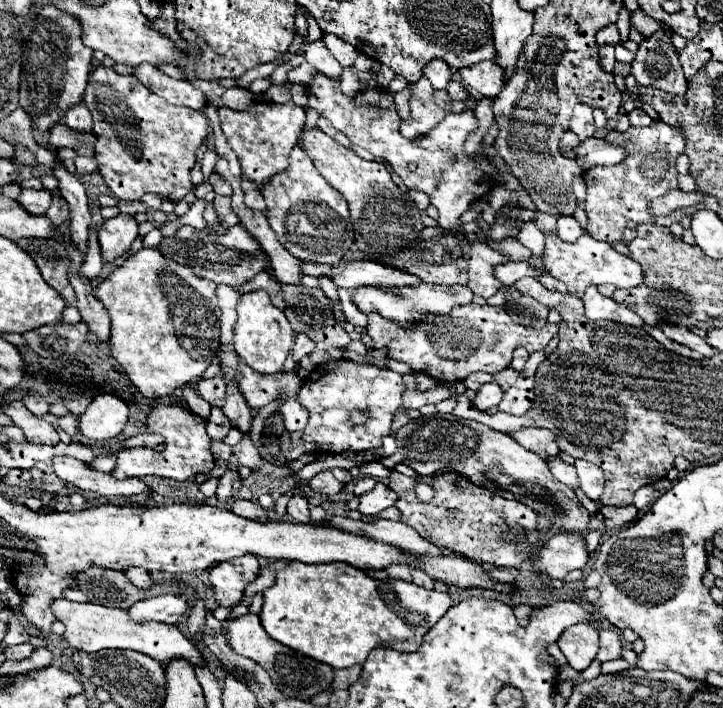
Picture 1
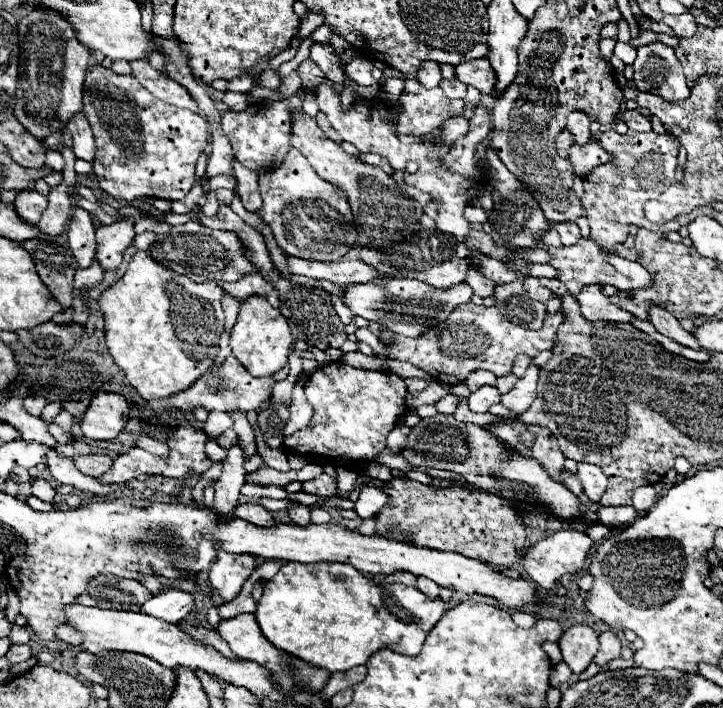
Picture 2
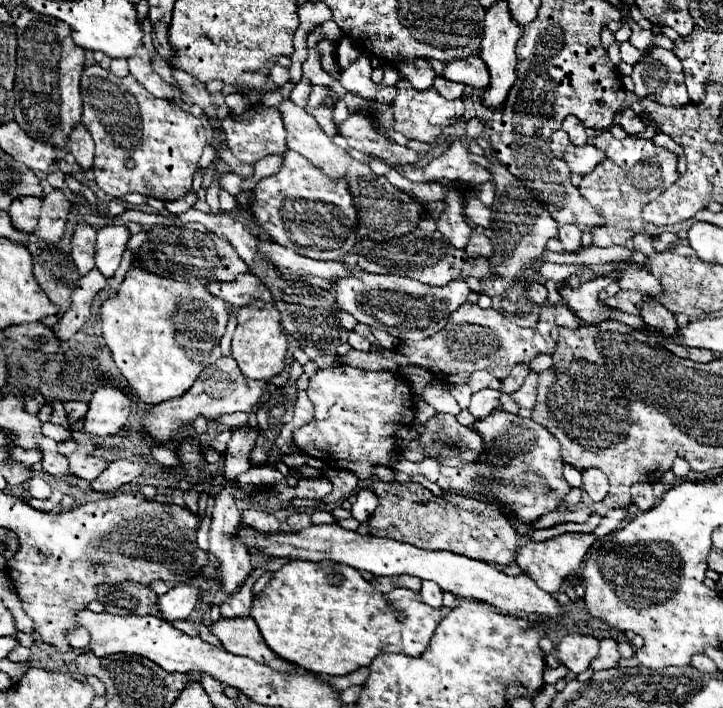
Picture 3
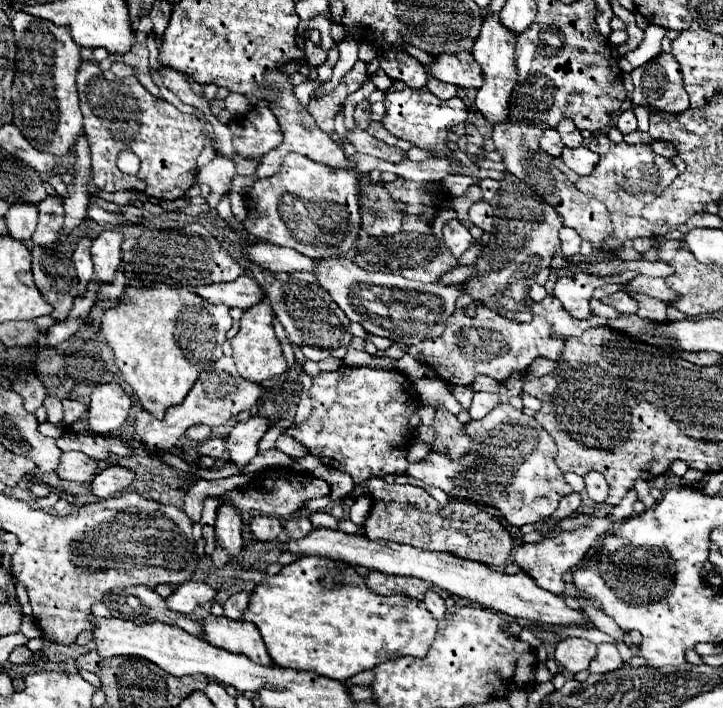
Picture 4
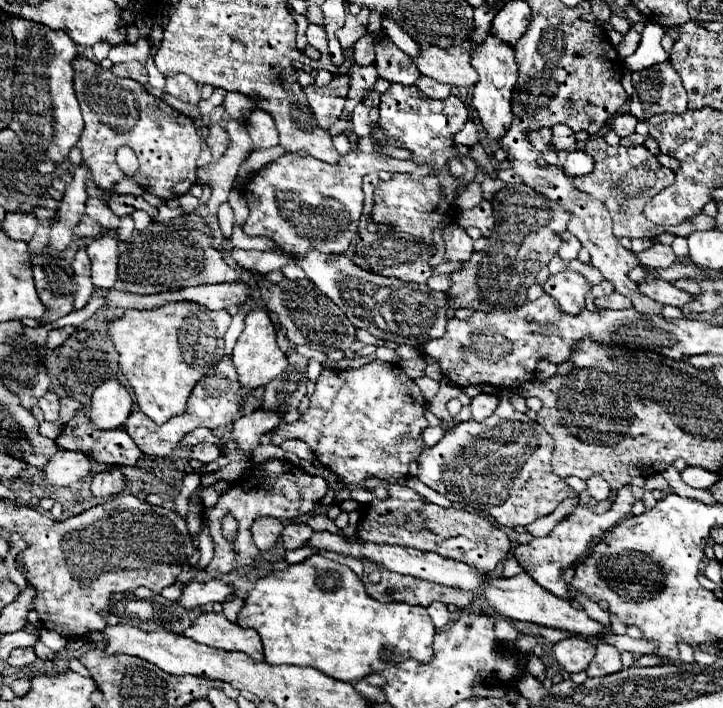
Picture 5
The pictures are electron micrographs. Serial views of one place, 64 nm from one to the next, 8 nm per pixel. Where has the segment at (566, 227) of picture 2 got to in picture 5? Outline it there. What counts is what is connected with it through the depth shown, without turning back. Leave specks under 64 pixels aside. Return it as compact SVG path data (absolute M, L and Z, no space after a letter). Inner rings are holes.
M568 230L562 234L562 246L558 248L558 256L564 260L574 260L580 252L582 244L580 240L576 240L576 236L572 236Z

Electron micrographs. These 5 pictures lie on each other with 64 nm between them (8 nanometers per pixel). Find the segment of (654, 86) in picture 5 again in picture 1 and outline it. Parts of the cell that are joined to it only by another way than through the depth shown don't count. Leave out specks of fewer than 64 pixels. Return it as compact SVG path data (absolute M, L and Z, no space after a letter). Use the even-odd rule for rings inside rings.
M662 24L652 36L644 38L632 62L632 76L640 86L654 86L664 92L684 94L686 78L680 66L678 50L672 44L672 30Z

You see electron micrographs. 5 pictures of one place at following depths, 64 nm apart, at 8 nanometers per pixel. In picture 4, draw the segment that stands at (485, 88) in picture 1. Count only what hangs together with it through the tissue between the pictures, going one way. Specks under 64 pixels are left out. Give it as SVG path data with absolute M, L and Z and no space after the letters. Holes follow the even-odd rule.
M460 52L456 56L438 56L434 58L434 64L428 66L428 72L430 76L460 88L480 88L480 84L484 84L480 64L472 60L470 52Z

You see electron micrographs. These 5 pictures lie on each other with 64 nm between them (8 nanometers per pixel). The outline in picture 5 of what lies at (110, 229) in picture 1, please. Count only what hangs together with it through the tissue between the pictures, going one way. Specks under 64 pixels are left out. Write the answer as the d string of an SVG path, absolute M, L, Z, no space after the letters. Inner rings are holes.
M112 234L98 236L88 246L88 258L92 262L92 284L98 288L112 288L118 278L118 238Z

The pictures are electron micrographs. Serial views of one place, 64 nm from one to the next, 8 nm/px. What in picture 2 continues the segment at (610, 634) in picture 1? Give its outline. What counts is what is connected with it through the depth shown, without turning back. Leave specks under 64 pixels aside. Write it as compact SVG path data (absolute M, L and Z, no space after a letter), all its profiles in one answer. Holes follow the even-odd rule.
M602 632L600 634L600 650L598 650L594 662L598 666L606 668L608 662L614 658L620 658L620 640L614 632Z

